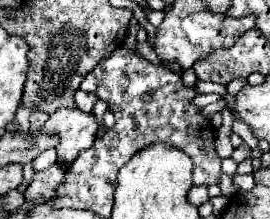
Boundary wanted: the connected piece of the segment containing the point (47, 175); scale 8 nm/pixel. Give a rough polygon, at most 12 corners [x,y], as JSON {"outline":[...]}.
{"outline":[[54,164],[36,172],[24,198],[52,198],[64,180]]}

